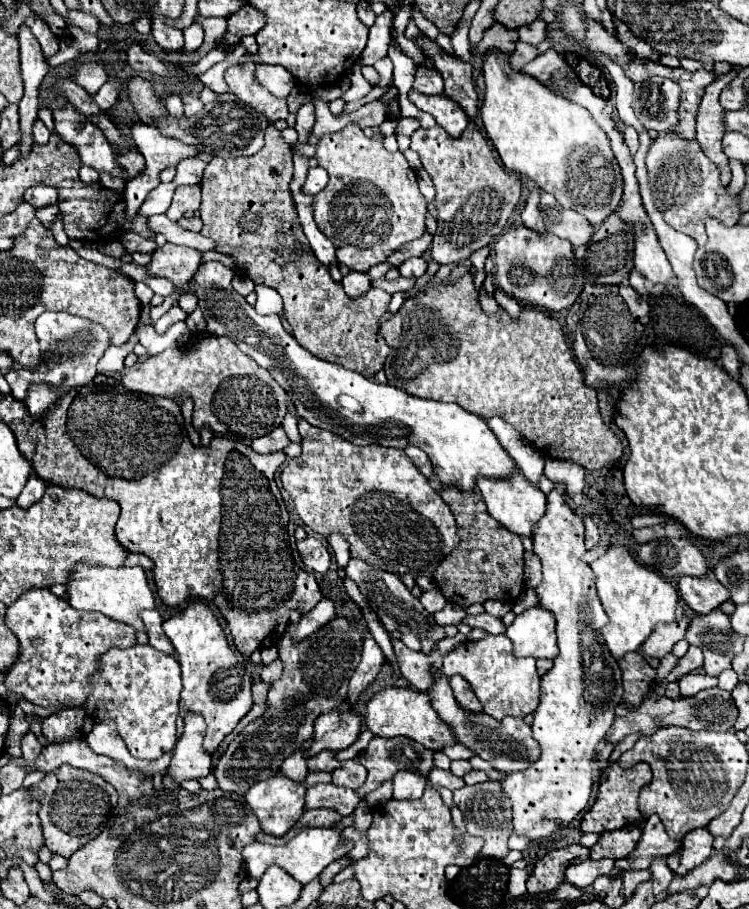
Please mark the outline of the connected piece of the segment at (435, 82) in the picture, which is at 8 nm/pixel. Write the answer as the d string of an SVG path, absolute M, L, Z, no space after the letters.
M418 67L416 81L412 87L424 95L438 95L444 91L444 83L442 83L442 77L438 75L438 71L426 69L426 67Z

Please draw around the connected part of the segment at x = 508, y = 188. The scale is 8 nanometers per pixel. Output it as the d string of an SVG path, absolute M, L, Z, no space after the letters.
M470 123L468 127L470 129L458 139L448 137L438 125L432 129L418 129L412 135L410 149L418 151L420 161L436 187L438 231L430 247L430 259L438 265L466 261L476 249L488 245L492 237L500 235L522 191L520 179L504 171L476 125Z

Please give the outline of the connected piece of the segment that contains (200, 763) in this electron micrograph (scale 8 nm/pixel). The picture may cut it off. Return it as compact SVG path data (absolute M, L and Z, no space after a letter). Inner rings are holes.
M188 713L184 717L184 733L178 739L172 761L166 769L166 777L172 777L176 785L186 779L200 779L212 771L212 759L202 751L202 739L206 733L206 723L202 715Z

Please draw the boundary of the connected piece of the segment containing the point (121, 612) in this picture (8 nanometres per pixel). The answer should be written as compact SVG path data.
M80 561L70 575L72 581L66 583L66 599L74 609L98 611L114 621L124 621L138 631L144 631L144 623L140 619L142 609L154 609L154 595L148 587L148 579L144 569L140 567L100 567L88 565Z

